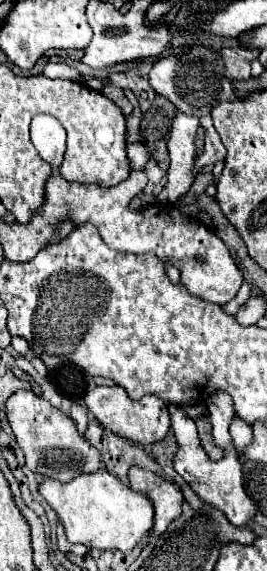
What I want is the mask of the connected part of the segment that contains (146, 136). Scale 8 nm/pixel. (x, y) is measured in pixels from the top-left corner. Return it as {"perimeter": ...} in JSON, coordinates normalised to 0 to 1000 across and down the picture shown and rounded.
{"perimeter":[[[584,168],[562,193],[539,200],[524,217],[524,242],[532,252],[562,263],[562,277],[592,284],[607,298],[629,294],[629,266],[622,266],[622,242],[637,231],[637,210],[659,200],[652,182],[629,172]]]}

